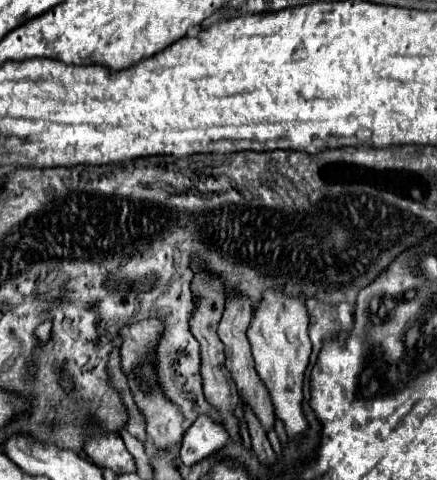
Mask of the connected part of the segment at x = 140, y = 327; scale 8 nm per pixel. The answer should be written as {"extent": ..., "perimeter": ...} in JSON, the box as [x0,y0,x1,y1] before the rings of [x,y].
{"extent":[121,320,185,452],"perimeter":[[[143,320],[143,322],[137,322],[133,326],[125,326],[121,330],[121,336],[125,336],[123,346],[121,346],[121,366],[123,366],[123,372],[125,372],[127,382],[131,386],[131,392],[135,396],[135,402],[141,408],[143,418],[147,422],[147,438],[161,452],[167,452],[167,450],[173,450],[173,446],[181,444],[185,430],[183,430],[183,416],[179,412],[179,408],[175,404],[167,402],[159,384],[155,382],[155,372],[153,372],[153,362],[151,362],[149,352],[153,350],[155,342],[159,340],[161,330],[163,330],[163,326],[157,320]]]}

